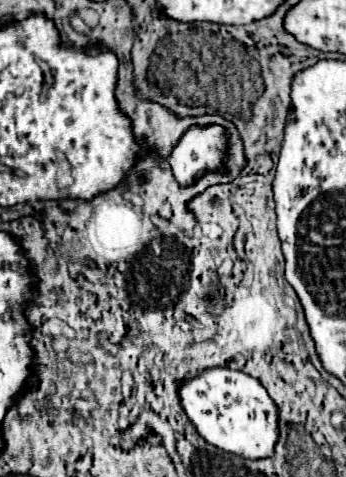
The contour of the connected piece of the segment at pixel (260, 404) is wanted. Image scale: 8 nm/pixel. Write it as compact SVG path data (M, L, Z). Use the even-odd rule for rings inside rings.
M207 368L201 374L183 380L177 388L181 408L197 432L213 446L239 454L249 460L267 458L277 442L277 406L265 388L251 376L229 368Z

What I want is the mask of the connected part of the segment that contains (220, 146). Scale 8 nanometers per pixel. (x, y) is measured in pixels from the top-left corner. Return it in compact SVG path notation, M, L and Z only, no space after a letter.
M195 126L183 134L173 154L169 156L169 164L175 172L177 182L181 186L187 186L197 178L197 174L219 168L225 152L225 140L227 134L221 126Z

